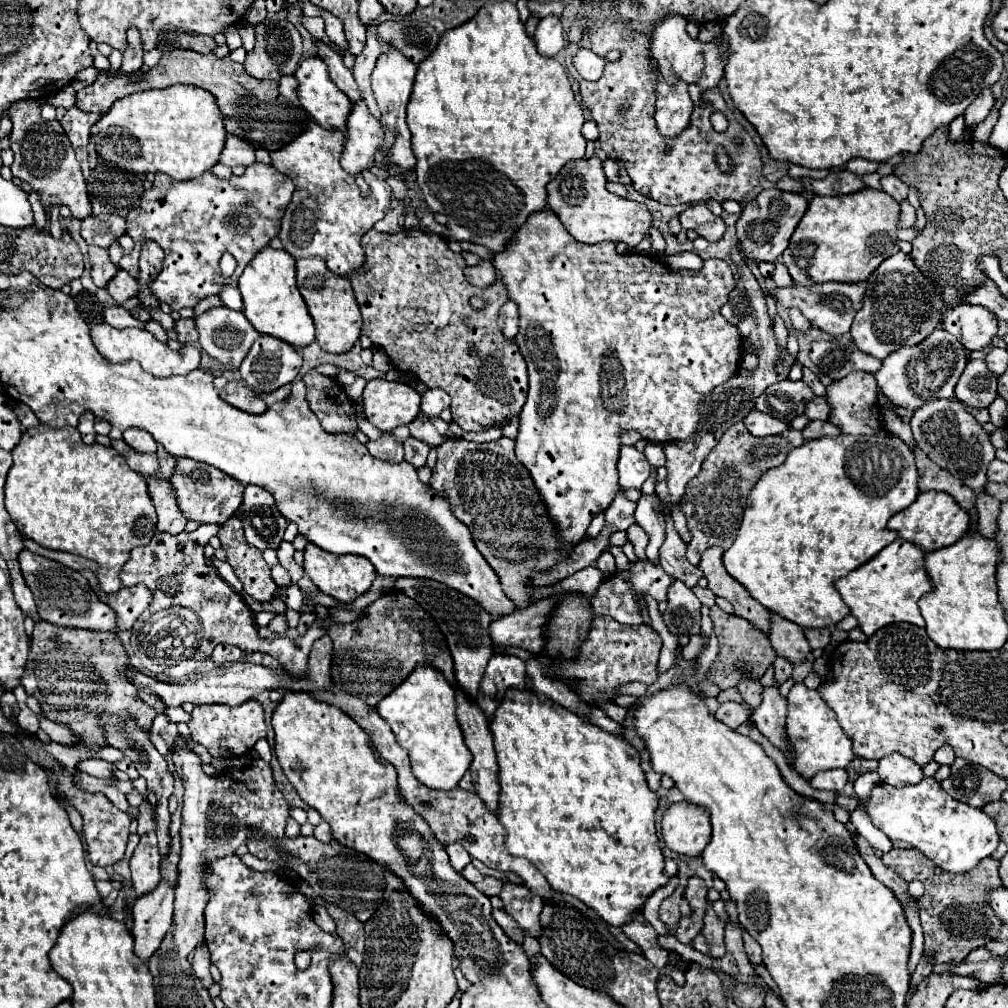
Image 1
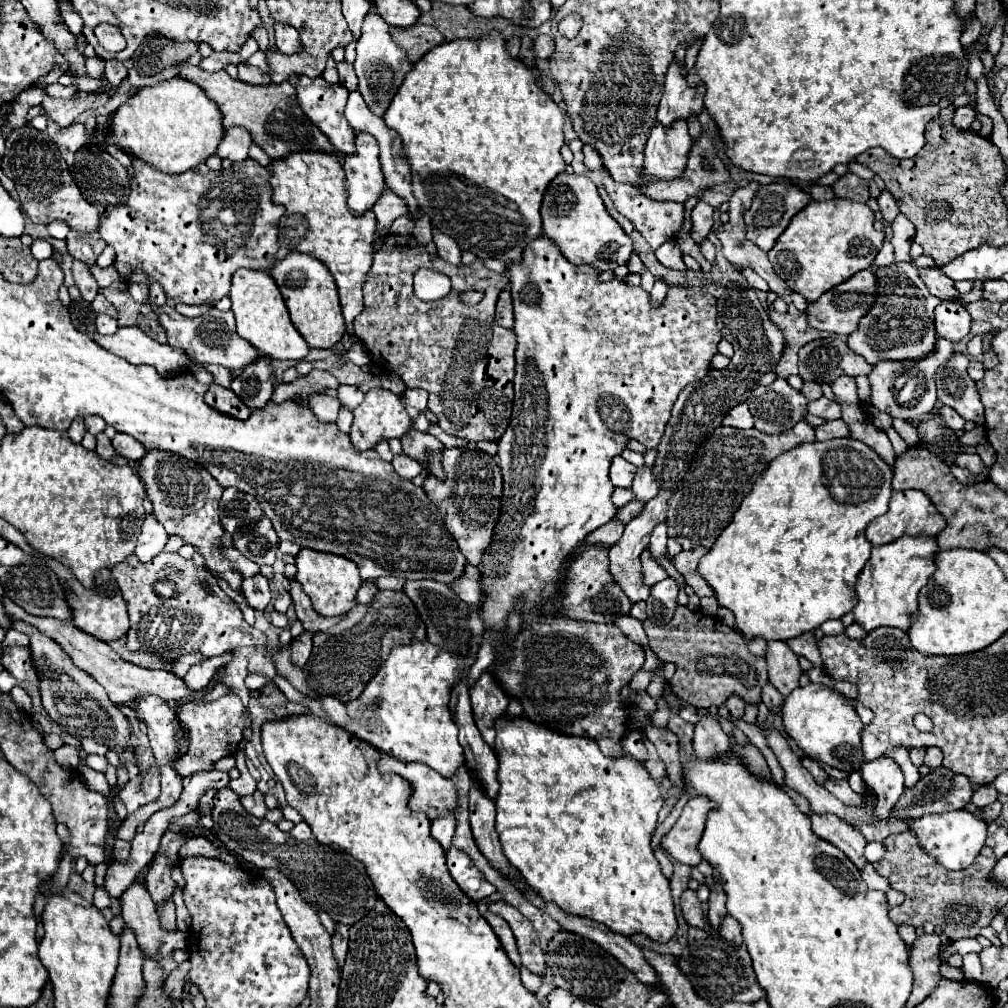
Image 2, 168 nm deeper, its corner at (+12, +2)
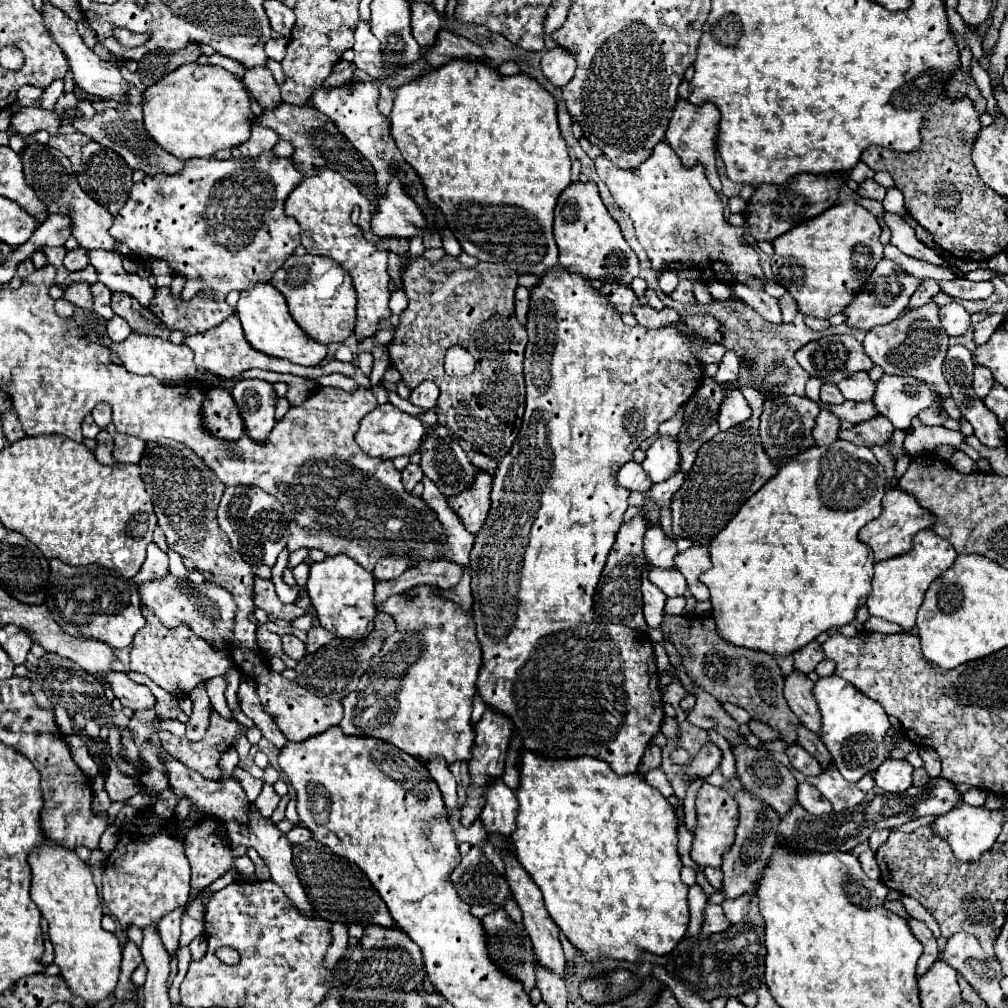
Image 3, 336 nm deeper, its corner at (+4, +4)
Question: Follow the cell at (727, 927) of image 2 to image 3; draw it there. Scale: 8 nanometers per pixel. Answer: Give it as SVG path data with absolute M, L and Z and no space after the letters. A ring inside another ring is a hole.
M746 893L746 895L738 897L738 899L724 901L724 903L722 903L722 909L724 909L728 921L730 921L732 925L736 925L736 923L744 921L744 917L746 917L746 913L748 913L748 905L750 905L750 895Z

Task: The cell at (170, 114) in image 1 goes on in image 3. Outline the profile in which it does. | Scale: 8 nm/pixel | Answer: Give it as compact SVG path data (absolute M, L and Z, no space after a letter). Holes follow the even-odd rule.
M188 63L178 67L144 91L142 113L148 135L180 161L212 157L216 151L232 149L250 137L248 91L242 81L218 65Z

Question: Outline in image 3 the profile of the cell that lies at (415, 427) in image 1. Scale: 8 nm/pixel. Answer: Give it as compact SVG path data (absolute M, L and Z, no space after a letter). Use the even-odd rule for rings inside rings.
M426 437L420 443L420 467L432 479L444 497L458 495L474 479L474 465L466 451L452 439Z

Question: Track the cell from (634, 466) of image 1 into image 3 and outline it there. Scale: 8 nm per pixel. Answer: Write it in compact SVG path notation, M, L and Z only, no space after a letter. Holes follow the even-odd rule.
M628 461L628 463L624 463L622 467L620 467L620 471L618 471L618 483L622 485L622 487L626 487L626 489L630 489L630 491L648 491L650 489L650 485L652 485L652 481L650 481L650 477L644 473L644 469L638 465L638 463L634 463L634 461Z

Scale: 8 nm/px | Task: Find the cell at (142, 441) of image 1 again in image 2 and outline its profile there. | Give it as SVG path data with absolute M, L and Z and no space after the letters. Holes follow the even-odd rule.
M116 433L116 437L112 439L112 447L120 457L124 457L128 461L138 461L146 453L146 449L134 437L124 435L124 433Z

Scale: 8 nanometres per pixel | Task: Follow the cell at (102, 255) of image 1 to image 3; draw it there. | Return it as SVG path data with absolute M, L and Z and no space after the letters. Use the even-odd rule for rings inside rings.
M76 281L76 283L68 285L64 291L64 299L72 301L76 307L82 307L82 309L92 309L92 305L94 305L90 283L86 283L86 281Z

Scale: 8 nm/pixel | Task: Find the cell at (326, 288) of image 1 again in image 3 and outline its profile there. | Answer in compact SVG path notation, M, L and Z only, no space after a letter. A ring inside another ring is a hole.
M292 255L286 259L284 267L274 273L270 283L286 297L290 315L306 331L306 335L314 337L314 341L322 345L342 343L354 333L356 295L352 279L334 259L318 255Z

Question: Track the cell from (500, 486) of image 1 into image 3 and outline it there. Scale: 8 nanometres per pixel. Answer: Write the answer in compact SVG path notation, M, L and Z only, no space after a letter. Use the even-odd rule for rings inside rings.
M476 469L476 477L470 483L470 487L466 487L460 495L446 499L450 509L458 515L466 531L470 531L472 535L478 535L484 521L488 519L492 481L494 481L492 473Z

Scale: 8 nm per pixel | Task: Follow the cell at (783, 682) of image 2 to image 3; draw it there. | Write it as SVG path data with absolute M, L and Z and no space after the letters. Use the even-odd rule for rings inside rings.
M792 671L790 675L784 677L784 697L788 701L788 707L796 713L796 717L814 733L818 733L820 719L818 719L818 709L812 697L812 681L800 673Z

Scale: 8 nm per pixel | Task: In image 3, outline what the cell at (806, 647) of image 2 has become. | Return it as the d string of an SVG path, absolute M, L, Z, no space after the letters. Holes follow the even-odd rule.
M810 641L808 645L804 645L802 649L798 649L794 653L794 667L802 673L810 673L816 669L816 665L824 659L824 651L822 645L818 641Z

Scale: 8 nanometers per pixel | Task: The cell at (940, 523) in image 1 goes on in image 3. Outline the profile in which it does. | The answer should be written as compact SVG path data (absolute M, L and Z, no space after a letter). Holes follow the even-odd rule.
M898 487L894 489L888 489L886 495L884 495L884 501L882 501L882 515L874 521L870 521L862 531L860 531L860 539L872 547L874 551L874 557L876 561L882 561L882 559L890 559L890 557L896 557L896 555L902 555L906 553L910 547L912 547L912 539L918 531L922 529L928 529L932 527L936 521L936 515L932 515L930 511L922 509L916 501L914 495L906 493L906 491L900 491Z

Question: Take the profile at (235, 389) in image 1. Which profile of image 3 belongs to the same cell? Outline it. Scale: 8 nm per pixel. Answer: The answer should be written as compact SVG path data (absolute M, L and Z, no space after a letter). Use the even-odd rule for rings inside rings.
M222 387L208 391L202 405L202 415L206 415L206 427L222 439L240 439L246 433L234 397Z

